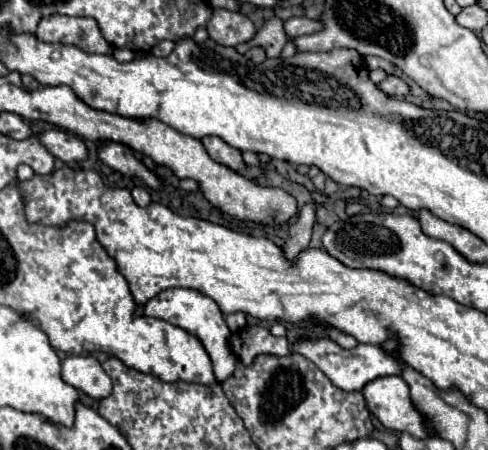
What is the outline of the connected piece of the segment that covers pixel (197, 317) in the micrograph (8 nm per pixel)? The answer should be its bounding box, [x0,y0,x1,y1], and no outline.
[144,288,236,384]

